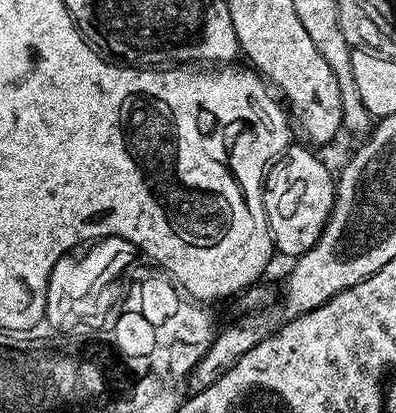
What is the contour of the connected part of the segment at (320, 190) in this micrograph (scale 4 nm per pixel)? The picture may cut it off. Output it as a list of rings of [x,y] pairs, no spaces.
[[[293,143],[284,151],[284,155],[268,168],[264,176],[262,204],[265,205],[266,221],[270,227],[272,244],[281,254],[296,259],[308,252],[318,241],[331,216],[332,205],[335,204],[336,178],[328,167],[307,148]]]

